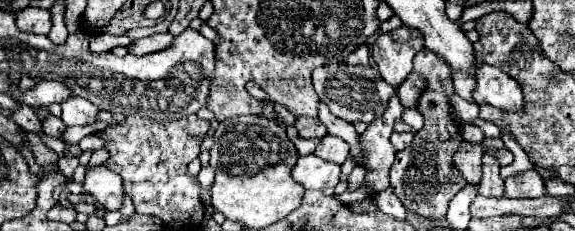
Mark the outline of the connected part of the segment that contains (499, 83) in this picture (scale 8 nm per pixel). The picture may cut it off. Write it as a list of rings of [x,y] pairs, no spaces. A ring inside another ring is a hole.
[[[482,65],[476,75],[474,101],[478,105],[492,105],[502,111],[522,111],[524,95],[518,81],[498,67]]]

